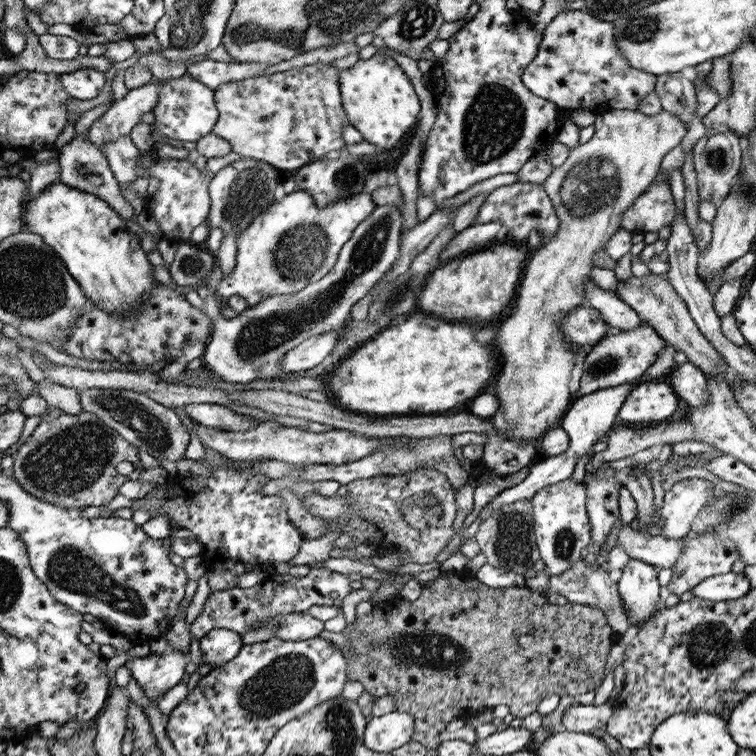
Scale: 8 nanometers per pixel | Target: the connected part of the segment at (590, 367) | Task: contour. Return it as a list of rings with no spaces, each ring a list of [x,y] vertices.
[[[643,323],[633,330],[620,332],[611,330],[604,335],[603,340],[594,345],[594,350],[587,354],[584,374],[580,378],[580,389],[574,394],[574,398],[578,399],[601,389],[642,379],[644,372],[652,367],[653,363],[656,363],[659,354],[665,350],[665,344],[665,339],[661,338],[659,333],[648,323]]]

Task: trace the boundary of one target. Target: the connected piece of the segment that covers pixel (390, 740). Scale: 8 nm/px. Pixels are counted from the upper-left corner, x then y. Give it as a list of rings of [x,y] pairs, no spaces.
[[[393,711],[373,717],[366,725],[362,742],[377,753],[391,753],[413,740],[414,718],[411,714]]]

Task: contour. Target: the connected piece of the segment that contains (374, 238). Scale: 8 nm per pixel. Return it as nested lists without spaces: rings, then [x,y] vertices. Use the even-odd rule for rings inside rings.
[[[392,204],[376,206],[356,229],[342,248],[334,270],[304,290],[292,294],[272,296],[262,303],[248,306],[239,316],[226,320],[220,313],[217,286],[223,276],[219,265],[213,267],[208,281],[210,295],[204,300],[206,315],[214,325],[212,339],[205,346],[203,366],[216,379],[232,384],[264,381],[282,381],[285,373],[281,365],[289,351],[304,340],[339,330],[351,317],[350,308],[364,298],[370,289],[392,268],[400,256],[400,239],[403,233],[402,213]]]

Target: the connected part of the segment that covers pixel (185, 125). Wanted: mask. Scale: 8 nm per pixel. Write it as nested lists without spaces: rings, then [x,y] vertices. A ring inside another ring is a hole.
[[[188,74],[163,81],[158,104],[152,108],[152,112],[156,119],[150,125],[149,137],[153,141],[154,149],[164,144],[166,139],[178,139],[184,142],[200,140],[203,136],[210,135],[215,125],[219,123],[215,89],[208,88],[203,82]]]

